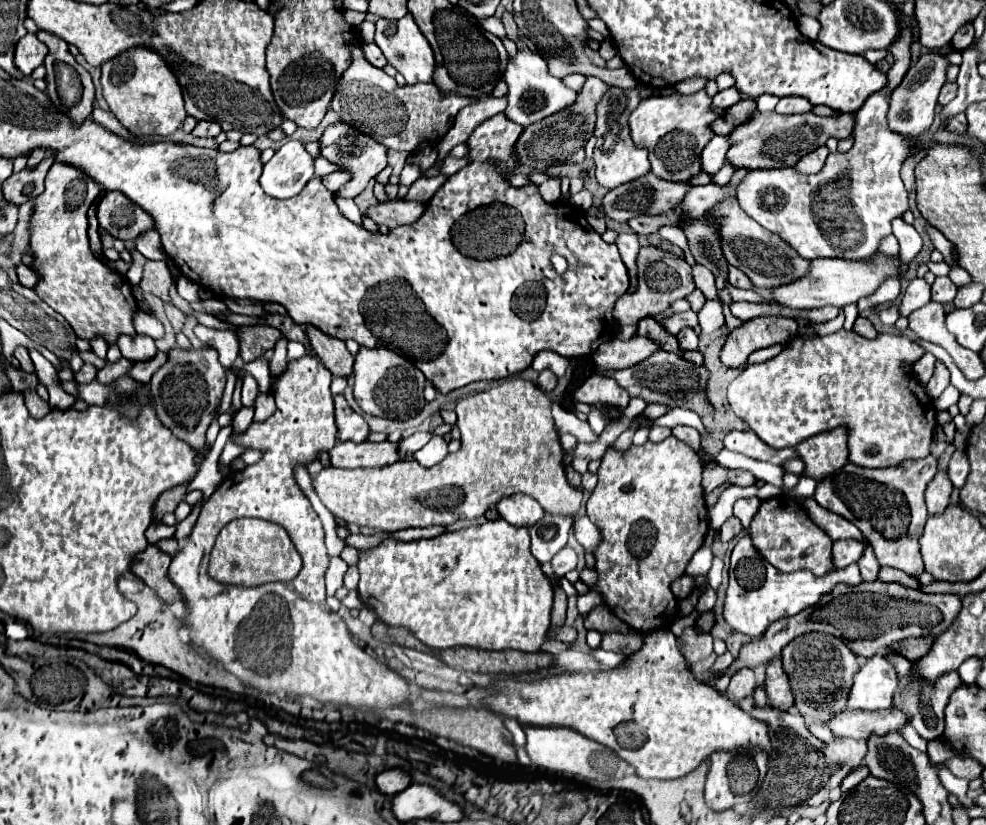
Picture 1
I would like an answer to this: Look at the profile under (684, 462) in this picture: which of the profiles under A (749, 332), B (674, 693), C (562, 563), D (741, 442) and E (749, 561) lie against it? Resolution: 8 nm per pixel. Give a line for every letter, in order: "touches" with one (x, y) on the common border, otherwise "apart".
A: apart
B: touches (656, 628)
C: apart
D: apart
E: apart

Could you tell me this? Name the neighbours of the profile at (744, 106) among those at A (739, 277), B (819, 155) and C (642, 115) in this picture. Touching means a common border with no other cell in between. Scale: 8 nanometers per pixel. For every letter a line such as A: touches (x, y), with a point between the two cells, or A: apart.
A: apart
B: apart
C: touches (711, 127)

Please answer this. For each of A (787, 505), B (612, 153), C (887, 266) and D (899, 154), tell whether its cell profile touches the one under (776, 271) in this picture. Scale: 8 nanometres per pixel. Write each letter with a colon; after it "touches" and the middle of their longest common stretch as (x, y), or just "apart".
A: apart
B: apart
C: touches (794, 280)
D: touches (771, 231)

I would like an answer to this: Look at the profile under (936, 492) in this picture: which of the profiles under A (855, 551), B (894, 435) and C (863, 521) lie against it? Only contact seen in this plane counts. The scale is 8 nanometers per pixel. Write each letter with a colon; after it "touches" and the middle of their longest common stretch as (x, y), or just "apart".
A: apart
B: apart
C: touches (925, 491)

